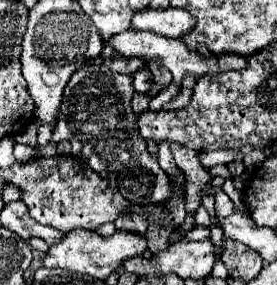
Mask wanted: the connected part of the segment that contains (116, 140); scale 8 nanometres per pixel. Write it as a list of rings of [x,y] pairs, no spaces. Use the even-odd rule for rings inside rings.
[[[84,64],[66,84],[60,116],[66,120],[74,138],[82,142],[82,160],[102,174],[112,190],[118,190],[126,200],[136,204],[166,202],[172,196],[170,178],[160,168],[158,158],[148,152],[146,142],[142,142],[136,114],[130,106],[132,94],[132,76],[118,74],[106,64]]]

